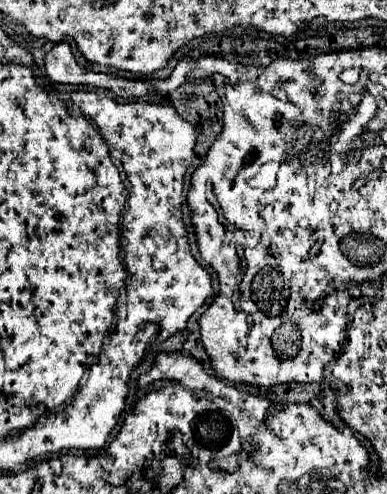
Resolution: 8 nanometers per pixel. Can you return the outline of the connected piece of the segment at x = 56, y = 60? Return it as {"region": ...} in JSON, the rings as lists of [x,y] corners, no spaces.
{"region":[[[59,42],[45,56],[45,74],[55,84],[91,84],[97,88],[107,88],[113,94],[123,92],[123,80],[113,78],[109,74],[97,74],[91,70],[83,70],[74,59],[71,46],[67,42]]]}

